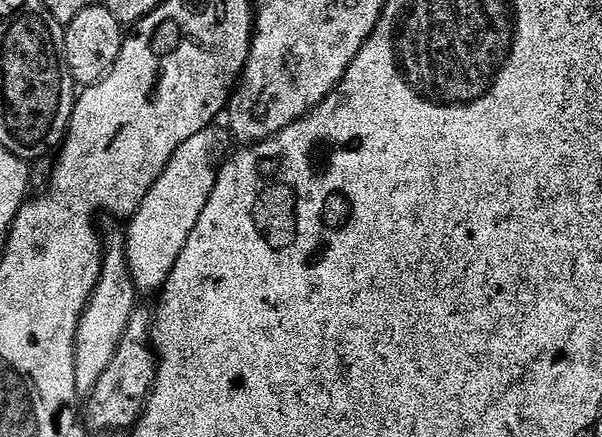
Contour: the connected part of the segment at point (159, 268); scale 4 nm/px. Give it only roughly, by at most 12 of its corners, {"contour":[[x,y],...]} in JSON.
{"contour":[[227,129],[178,147],[124,232],[157,293],[208,206]]}

